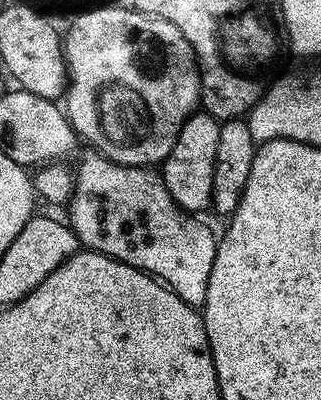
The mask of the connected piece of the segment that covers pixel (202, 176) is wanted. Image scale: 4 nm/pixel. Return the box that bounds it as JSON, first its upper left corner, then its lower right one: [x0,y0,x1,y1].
[160,110,220,214]

